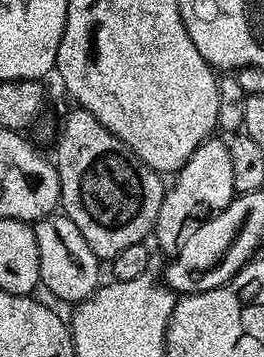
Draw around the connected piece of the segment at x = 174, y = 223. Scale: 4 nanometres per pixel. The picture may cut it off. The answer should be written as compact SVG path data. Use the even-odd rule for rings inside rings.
M210 136L186 160L186 164L175 175L176 183L165 189L164 199L158 208L154 227L154 238L164 250L179 251L180 247L198 232L198 228L209 218L227 211L236 194L234 188L234 164L232 148L227 141Z

